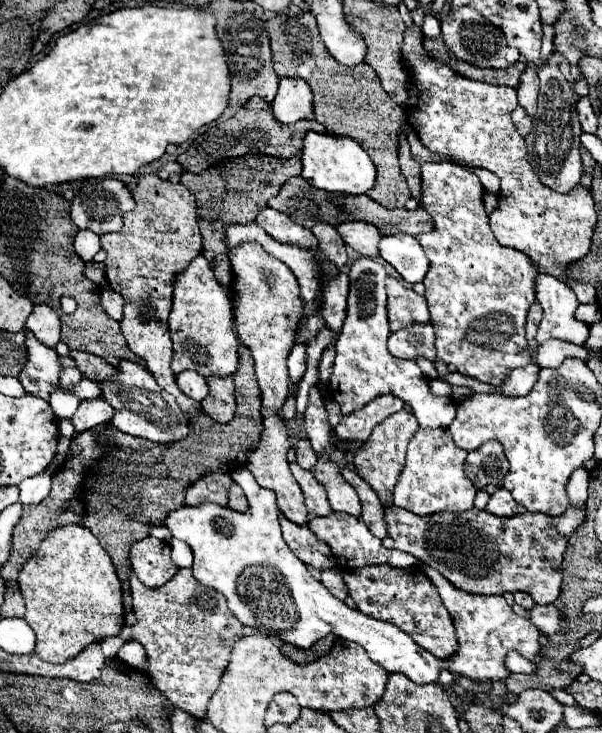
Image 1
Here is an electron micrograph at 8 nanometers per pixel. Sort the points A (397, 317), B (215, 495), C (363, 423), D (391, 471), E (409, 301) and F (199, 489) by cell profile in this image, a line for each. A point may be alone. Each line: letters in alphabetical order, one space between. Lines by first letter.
A E
B F
C
D

